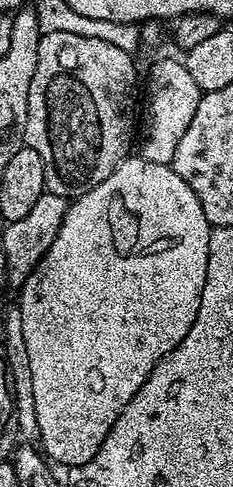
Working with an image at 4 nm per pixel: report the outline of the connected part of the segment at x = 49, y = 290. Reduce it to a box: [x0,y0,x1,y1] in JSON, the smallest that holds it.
[18,156,213,468]

